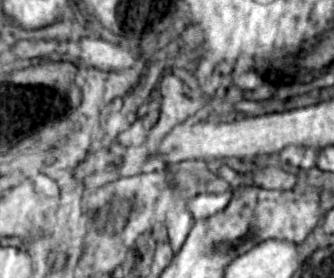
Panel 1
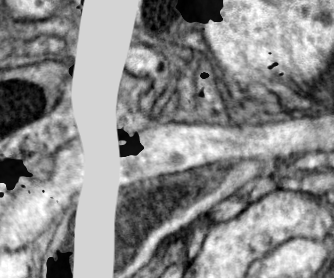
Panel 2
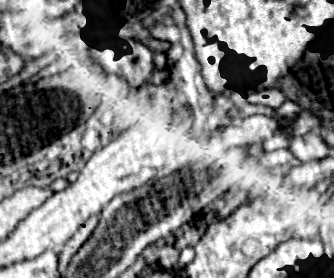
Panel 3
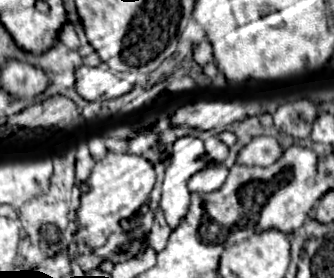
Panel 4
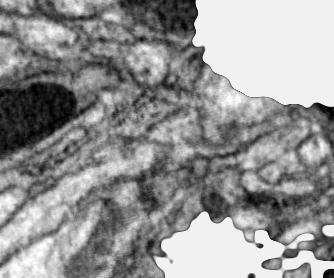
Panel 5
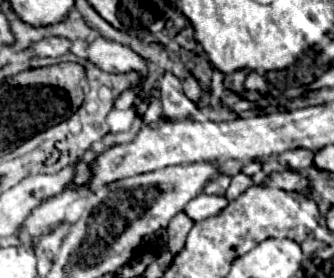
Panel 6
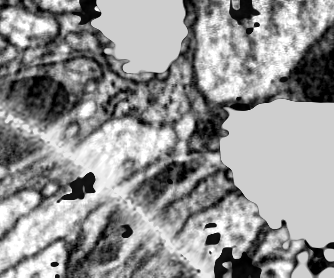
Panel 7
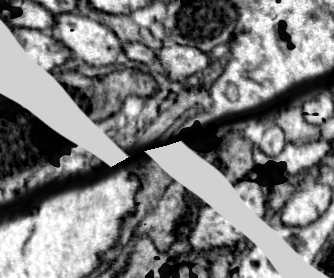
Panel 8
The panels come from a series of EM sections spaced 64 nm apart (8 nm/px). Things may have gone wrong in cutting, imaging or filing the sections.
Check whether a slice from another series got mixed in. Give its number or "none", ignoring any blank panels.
none

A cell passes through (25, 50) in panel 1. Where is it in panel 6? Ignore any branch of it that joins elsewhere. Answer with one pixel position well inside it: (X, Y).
(54, 47)

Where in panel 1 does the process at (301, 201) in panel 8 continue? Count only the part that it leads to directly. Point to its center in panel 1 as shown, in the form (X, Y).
(259, 275)

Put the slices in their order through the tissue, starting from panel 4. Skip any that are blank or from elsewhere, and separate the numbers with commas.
4, 1, 6, 2, 3, 7, 5, 8

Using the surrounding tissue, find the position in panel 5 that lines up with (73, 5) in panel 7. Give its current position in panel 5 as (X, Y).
(81, 11)

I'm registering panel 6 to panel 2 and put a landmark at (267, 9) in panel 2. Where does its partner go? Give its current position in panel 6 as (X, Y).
(255, 8)

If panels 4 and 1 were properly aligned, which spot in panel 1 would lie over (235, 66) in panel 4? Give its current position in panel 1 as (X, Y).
(229, 41)

